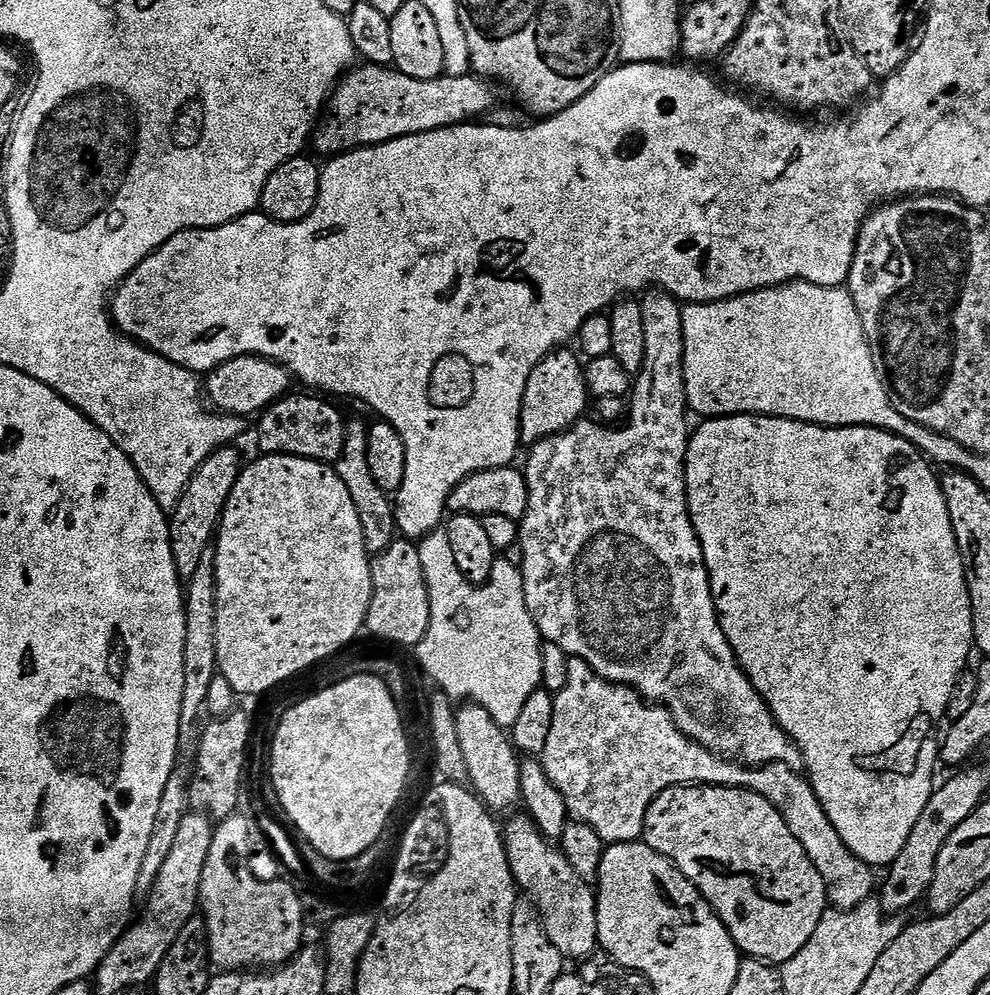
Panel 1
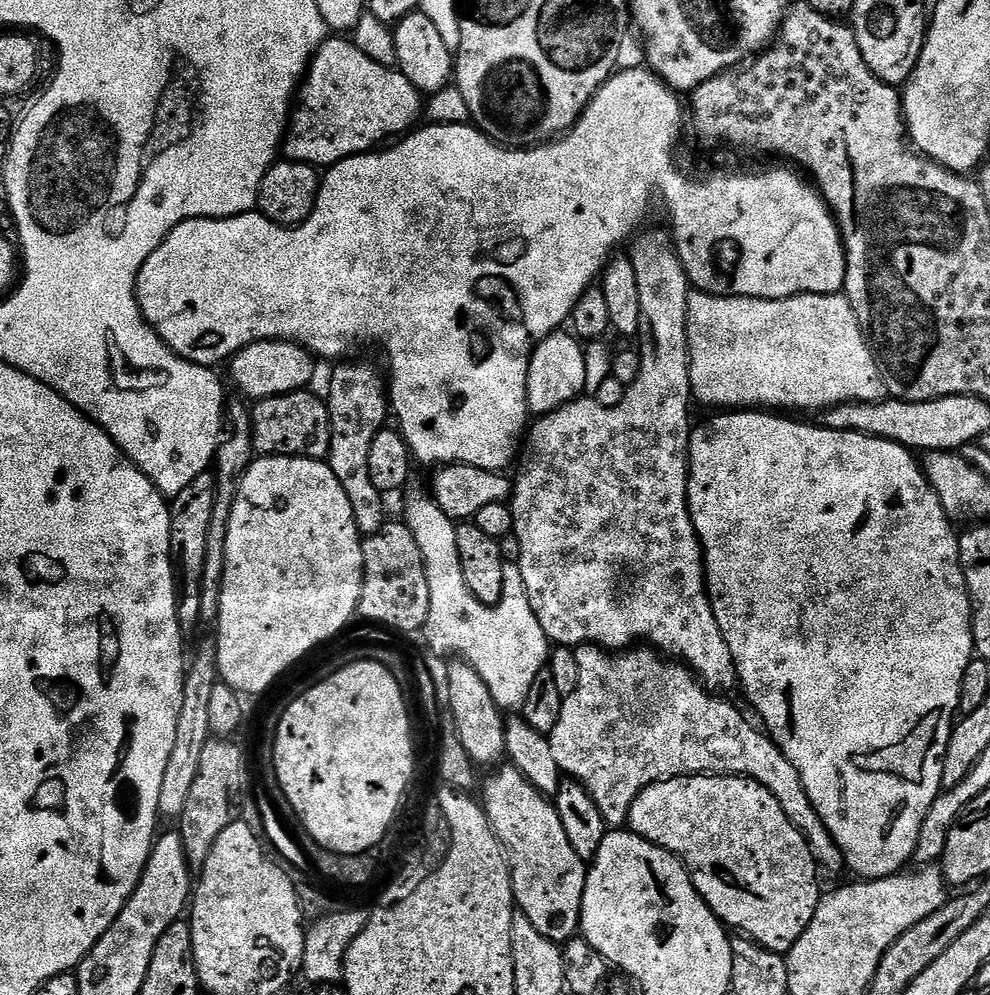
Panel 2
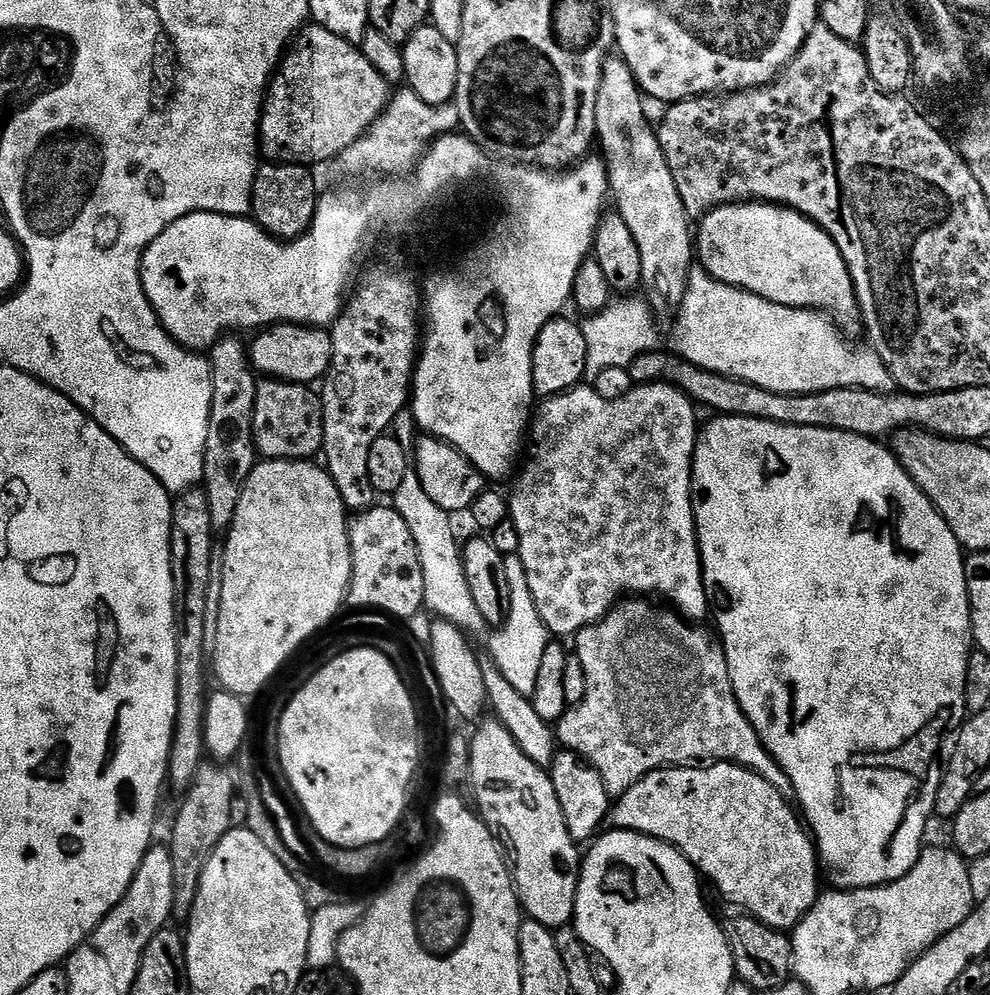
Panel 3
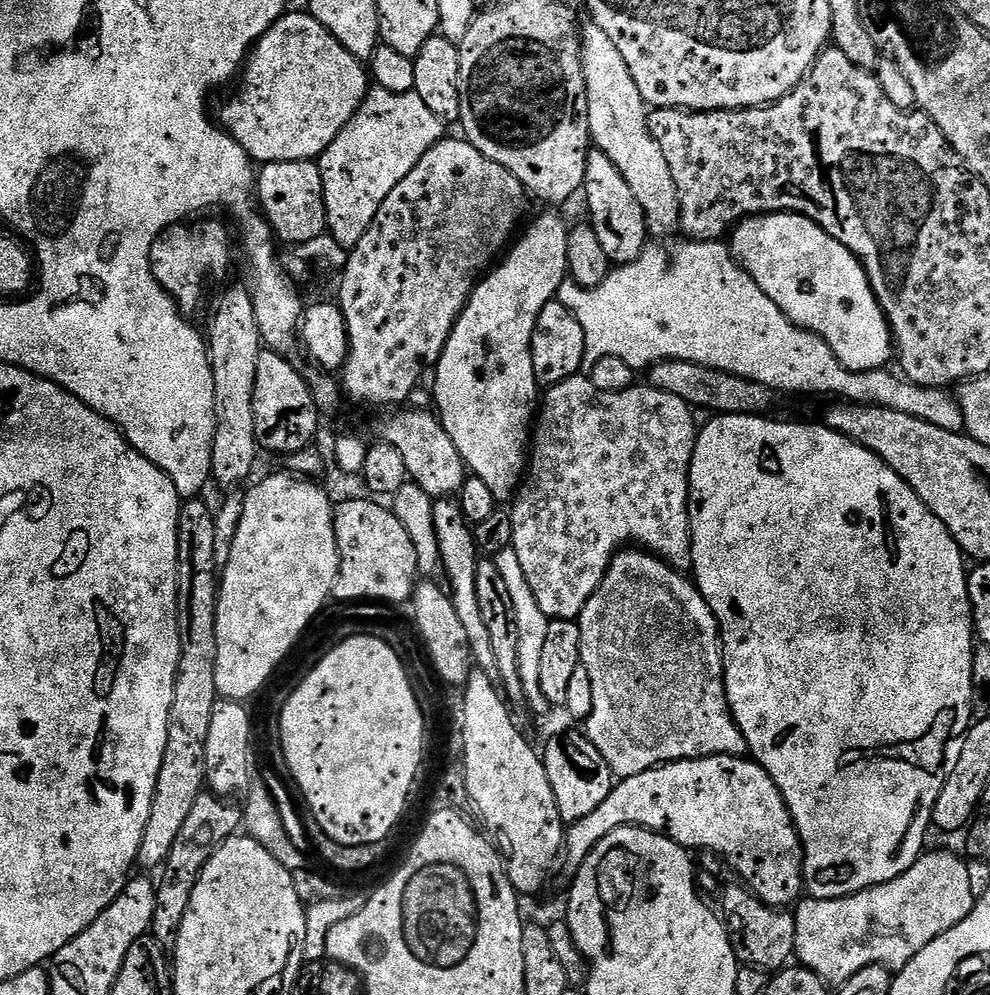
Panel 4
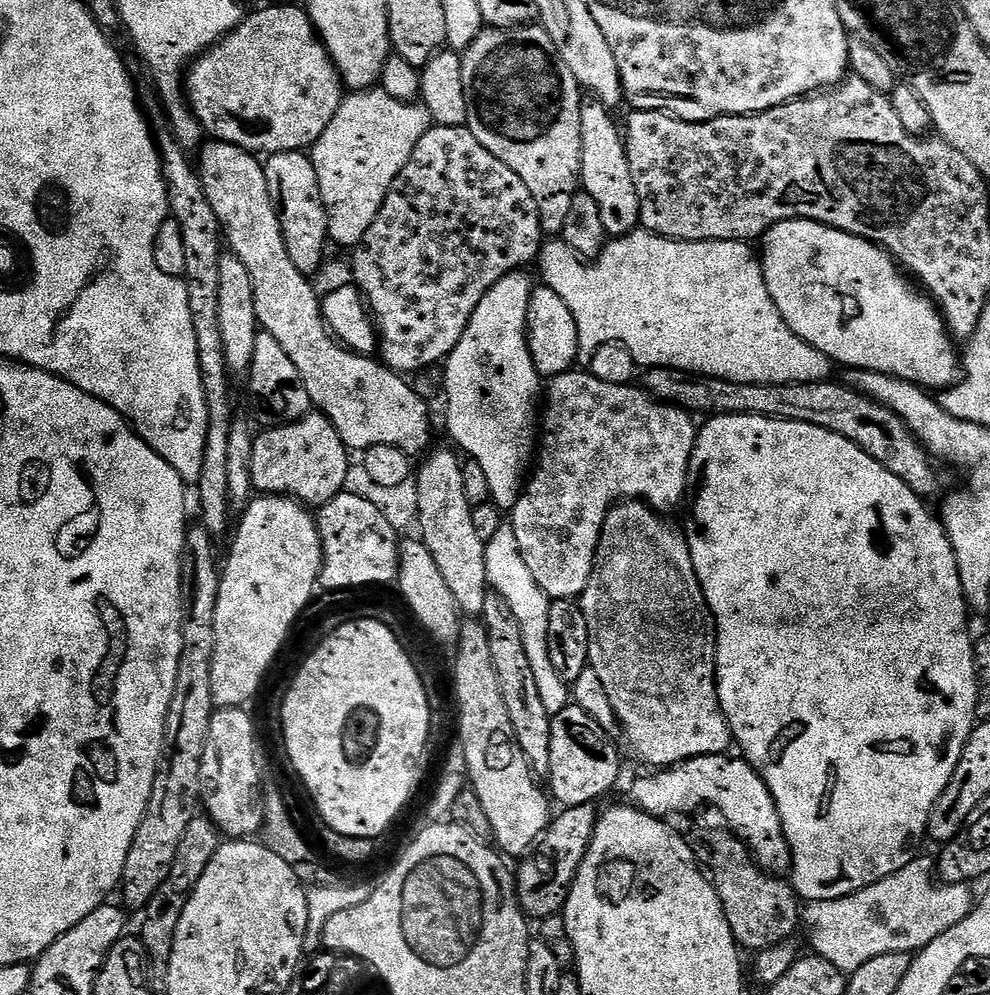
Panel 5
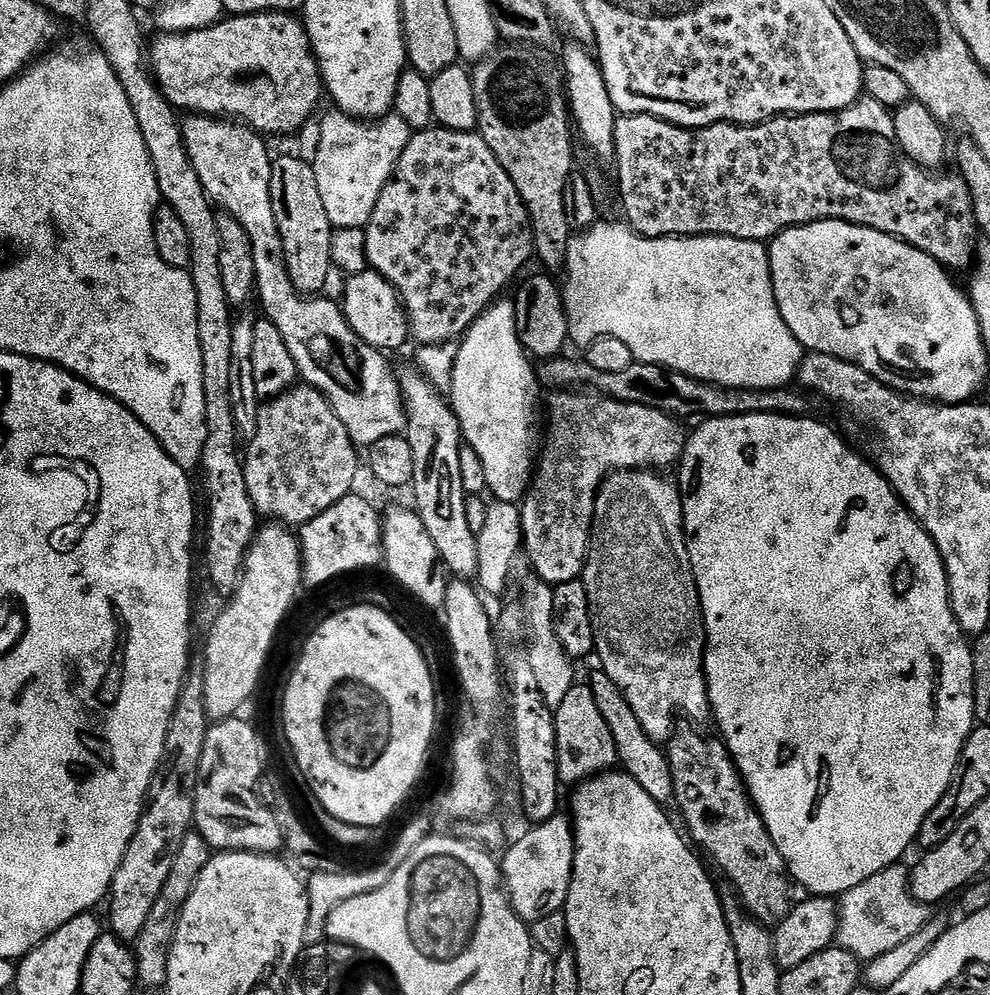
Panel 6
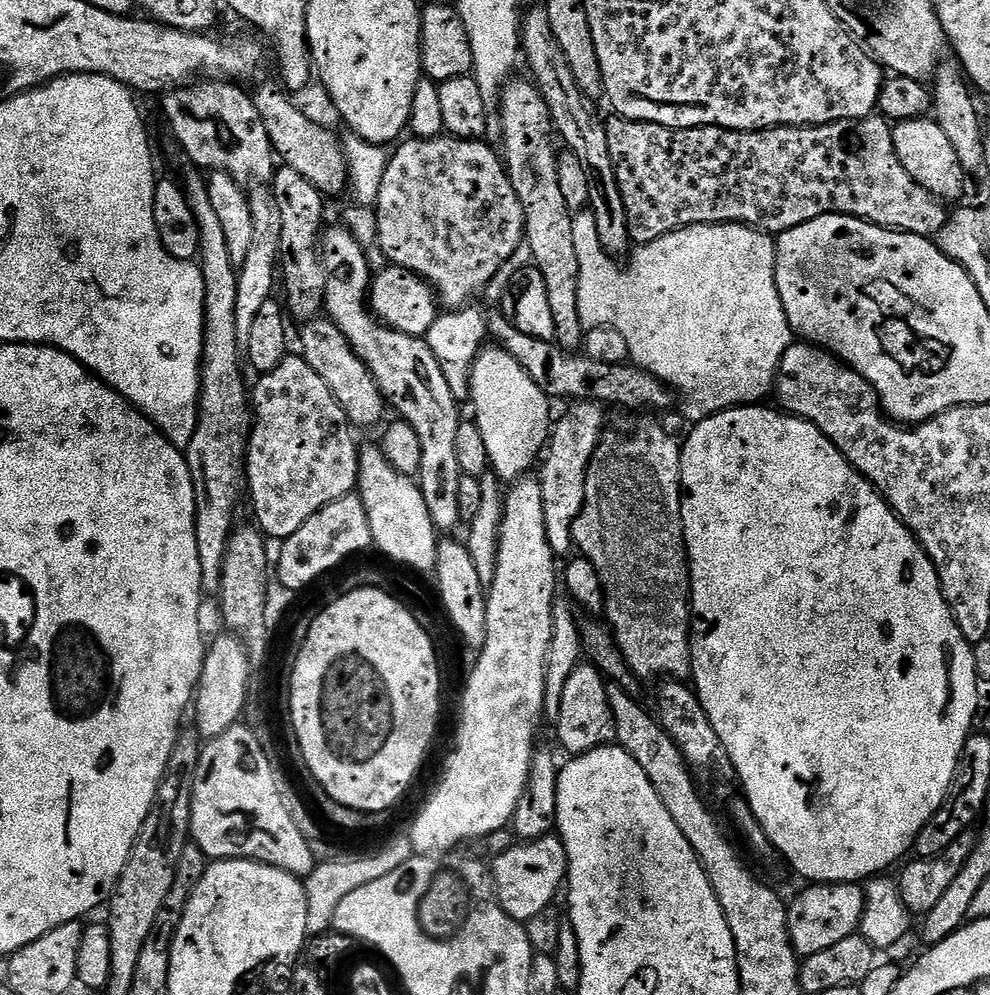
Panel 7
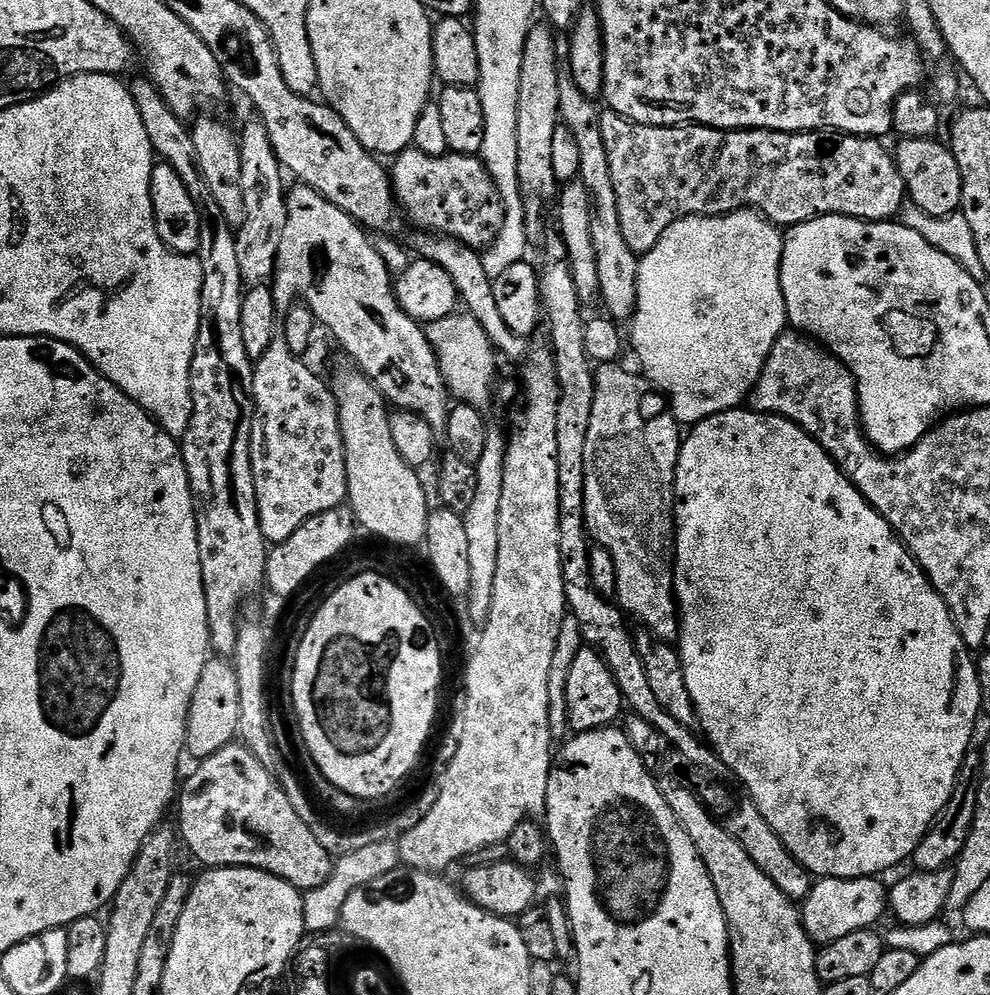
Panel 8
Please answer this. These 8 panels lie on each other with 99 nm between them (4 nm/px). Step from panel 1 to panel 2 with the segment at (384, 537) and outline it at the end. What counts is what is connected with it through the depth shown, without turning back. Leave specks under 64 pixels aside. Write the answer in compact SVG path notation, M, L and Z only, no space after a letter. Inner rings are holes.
M340 362L333 367L337 368L333 370L332 377L328 380L326 403L332 441L326 463L334 470L334 478L338 478L338 482L342 482L342 490L346 490L346 498L350 498L350 510L354 510L354 522L358 526L361 537L367 538L378 534L378 530L382 530L386 523L386 517L384 517L385 493L380 492L378 486L374 486L374 482L370 482L370 442L374 442L380 429L385 427L387 420L384 419L387 416L389 419L390 401L386 391L386 380L381 373L379 376L368 364L344 363L348 362Z

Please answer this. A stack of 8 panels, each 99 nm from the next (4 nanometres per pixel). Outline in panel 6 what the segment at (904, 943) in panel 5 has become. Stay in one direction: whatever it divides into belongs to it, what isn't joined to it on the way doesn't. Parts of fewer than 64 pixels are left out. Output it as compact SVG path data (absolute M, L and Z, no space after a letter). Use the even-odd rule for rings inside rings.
M903 863L891 864L886 870L866 878L866 882L854 886L839 897L839 947L852 952L862 962L873 960L894 950L894 946L906 942L929 923L929 905L918 903L908 891L910 872L904 867Z

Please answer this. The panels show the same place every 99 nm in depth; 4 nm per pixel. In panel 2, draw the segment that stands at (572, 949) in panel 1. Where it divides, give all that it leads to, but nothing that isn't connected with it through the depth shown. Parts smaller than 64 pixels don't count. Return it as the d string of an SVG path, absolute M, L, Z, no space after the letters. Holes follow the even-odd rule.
M500 766L493 772L496 773L482 784L482 807L506 853L516 907L523 916L530 918L534 930L538 930L542 938L550 938L563 946L580 932L589 865L578 858L574 846L570 846L562 818L558 818L556 805L549 797L530 786L516 768Z

